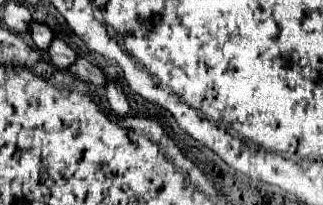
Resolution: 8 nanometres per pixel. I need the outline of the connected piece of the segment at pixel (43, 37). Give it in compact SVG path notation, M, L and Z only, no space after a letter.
M30 23L30 35L32 35L32 41L34 41L34 45L40 49L40 51L48 51L48 45L50 45L50 41L52 41L52 37L54 37L54 33L52 33L52 29L48 27L48 25L44 25L44 23Z

